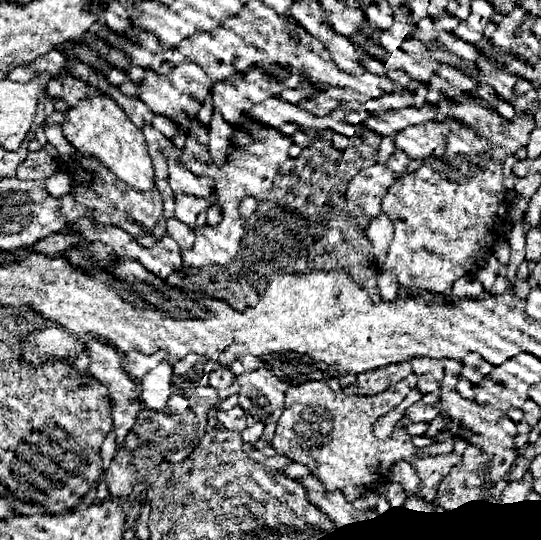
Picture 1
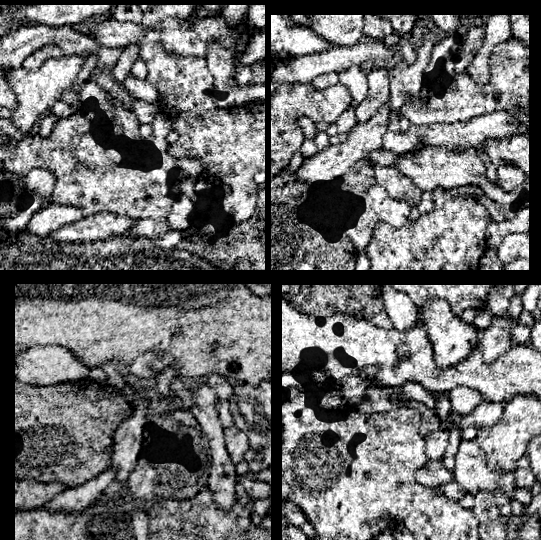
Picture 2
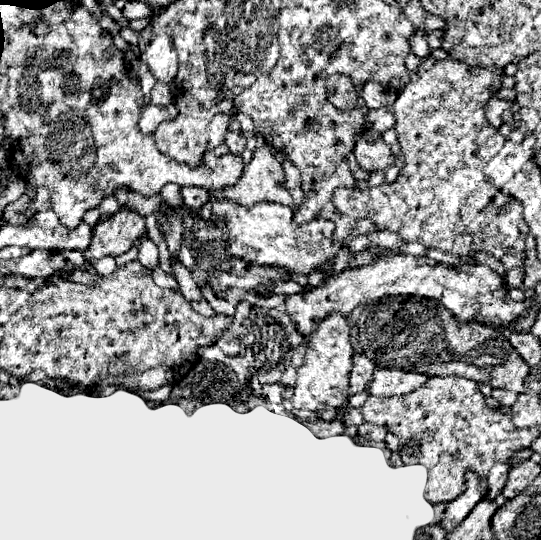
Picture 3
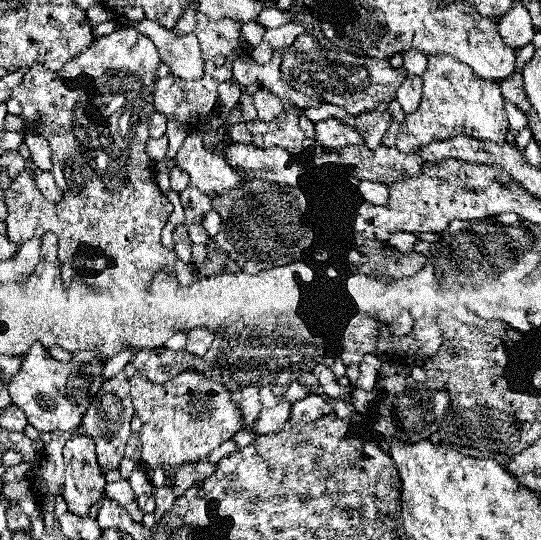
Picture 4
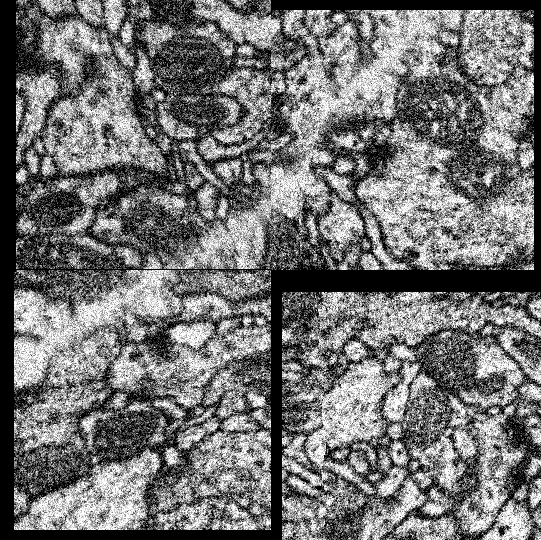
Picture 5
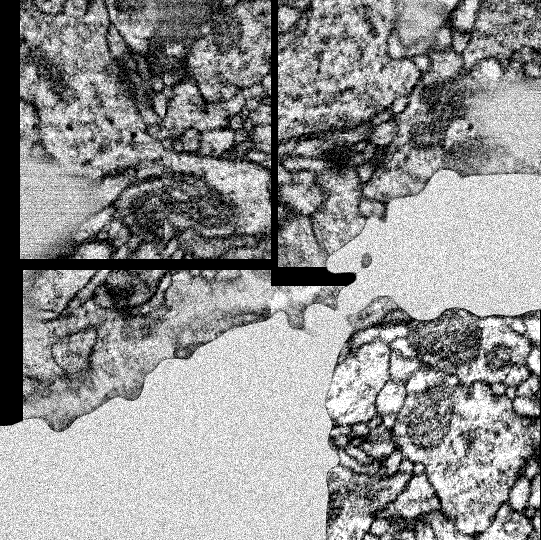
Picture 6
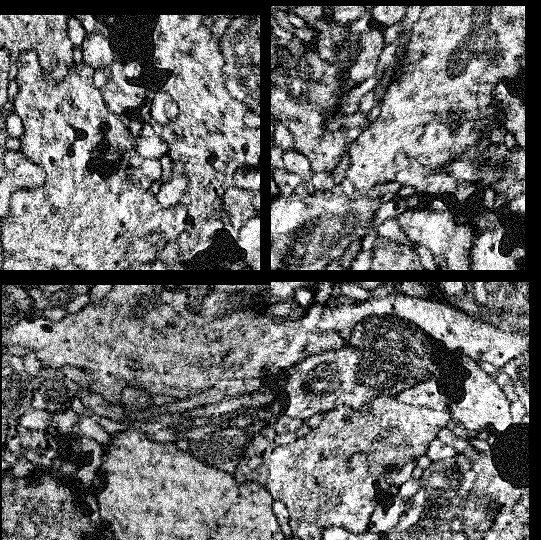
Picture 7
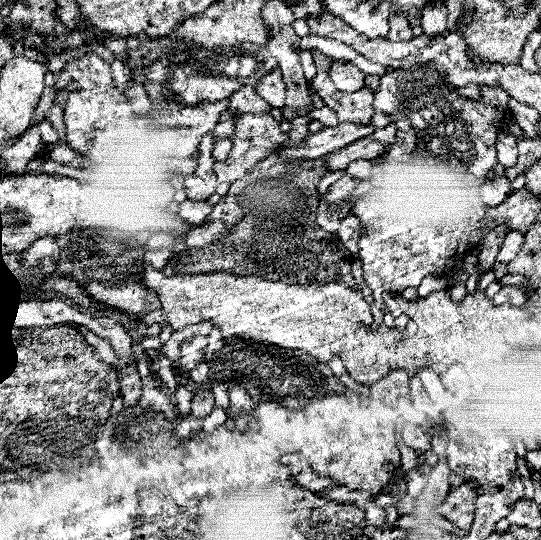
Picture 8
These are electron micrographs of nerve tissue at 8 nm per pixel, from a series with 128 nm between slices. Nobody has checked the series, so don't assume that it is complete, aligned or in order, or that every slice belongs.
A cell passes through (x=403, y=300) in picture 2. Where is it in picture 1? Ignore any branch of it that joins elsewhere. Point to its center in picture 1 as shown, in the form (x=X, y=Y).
(x=387, y=285)

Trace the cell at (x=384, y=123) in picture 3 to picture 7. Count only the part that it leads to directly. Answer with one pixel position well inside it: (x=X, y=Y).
(x=147, y=144)

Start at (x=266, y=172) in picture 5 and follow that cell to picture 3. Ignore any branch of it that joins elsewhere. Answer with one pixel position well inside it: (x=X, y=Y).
(x=333, y=16)

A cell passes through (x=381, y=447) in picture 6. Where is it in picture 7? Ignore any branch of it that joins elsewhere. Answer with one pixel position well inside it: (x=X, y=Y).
(x=436, y=452)

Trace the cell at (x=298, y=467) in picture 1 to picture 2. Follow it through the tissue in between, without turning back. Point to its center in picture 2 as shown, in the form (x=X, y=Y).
(x=261, y=508)

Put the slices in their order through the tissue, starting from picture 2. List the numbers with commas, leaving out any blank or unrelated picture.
2, 1, 8, 4, 5, 6, 7, 3

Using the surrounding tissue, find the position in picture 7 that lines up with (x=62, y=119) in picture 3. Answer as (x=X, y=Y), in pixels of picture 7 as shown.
(x=464, y=93)

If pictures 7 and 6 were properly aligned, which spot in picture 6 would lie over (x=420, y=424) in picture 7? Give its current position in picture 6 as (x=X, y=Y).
(x=408, y=403)

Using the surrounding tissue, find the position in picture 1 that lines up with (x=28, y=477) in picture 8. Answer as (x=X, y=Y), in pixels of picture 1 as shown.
(x=40, y=508)

